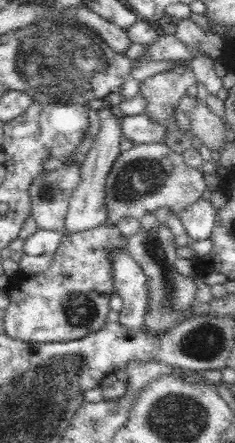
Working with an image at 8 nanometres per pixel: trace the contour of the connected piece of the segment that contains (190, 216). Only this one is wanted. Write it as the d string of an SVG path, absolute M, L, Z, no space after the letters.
M200 198L196 203L188 205L179 217L190 238L209 238L216 225L216 208L210 204L208 198Z

